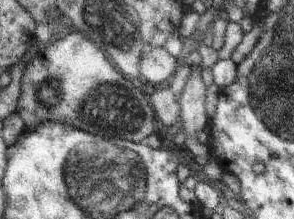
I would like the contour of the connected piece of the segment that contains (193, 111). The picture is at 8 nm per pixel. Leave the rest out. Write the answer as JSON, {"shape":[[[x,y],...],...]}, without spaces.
{"shape":[[[202,64],[191,68],[184,90],[179,98],[180,121],[186,138],[184,148],[198,156],[209,159],[208,144],[205,145],[196,140],[196,134],[208,122],[206,110],[204,110],[204,92],[206,92],[207,86],[204,86],[202,76],[200,76],[203,69]]]}

